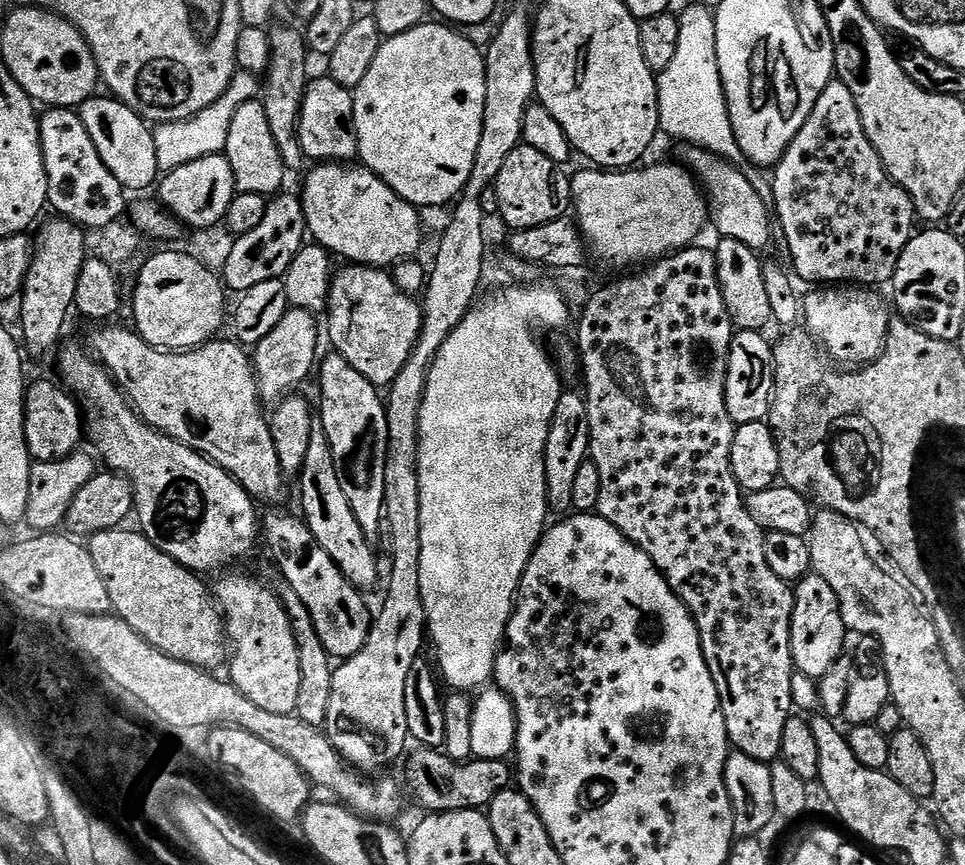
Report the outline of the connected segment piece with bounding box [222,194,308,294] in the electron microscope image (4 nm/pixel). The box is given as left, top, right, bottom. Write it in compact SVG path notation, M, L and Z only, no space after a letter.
M284 195L269 199L266 218L262 218L262 222L254 230L250 230L250 234L236 237L234 250L222 271L223 283L231 291L233 288L236 294L243 294L246 290L259 286L261 282L281 279L290 262L294 262L294 254L298 254L298 250L306 243L308 223L304 217L304 201L299 195Z

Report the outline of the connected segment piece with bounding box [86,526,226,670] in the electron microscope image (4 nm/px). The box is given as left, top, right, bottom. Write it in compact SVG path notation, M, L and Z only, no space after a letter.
M121 526L119 528L112 528L109 532L99 532L94 534L87 541L86 547L89 550L89 554L93 556L94 563L98 568L98 573L102 576L102 581L106 584L109 600L112 603L111 611L120 619L124 620L129 626L136 631L146 642L150 642L150 646L154 646L158 650L162 650L162 654L166 654L170 658L175 660L181 660L187 664L192 664L195 668L202 668L205 670L216 670L216 667L220 663L225 663L226 660L226 625L223 615L218 607L217 601L214 599L213 593L203 584L201 577L197 573L193 572L191 568L182 567L177 560L170 558L162 550L158 550L158 546L154 546L150 541L144 537L143 532L139 530L133 530L133 532L127 532L127 527Z

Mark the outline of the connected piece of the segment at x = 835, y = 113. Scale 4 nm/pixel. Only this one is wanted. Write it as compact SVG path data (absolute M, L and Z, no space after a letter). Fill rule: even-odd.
M838 78L832 79L818 94L818 102L814 102L814 110L810 110L810 118L798 130L798 134L790 142L788 149L784 151L784 157L779 164L775 165L774 172L776 177L772 180L772 200L774 205L774 216L778 221L778 228L784 231L784 240L788 243L788 252L792 255L792 264L796 267L795 275L801 276L804 280L809 280L812 286L840 286L845 282L851 282L856 286L876 286L872 284L887 285L891 281L894 270L898 266L900 252L908 243L911 242L914 235L912 223L917 223L916 208L912 204L912 199L906 194L906 190L899 188L895 182L888 177L888 171L884 168L884 163L880 161L880 155L874 150L866 130L862 126L862 118L858 114L858 106L854 102L854 94Z

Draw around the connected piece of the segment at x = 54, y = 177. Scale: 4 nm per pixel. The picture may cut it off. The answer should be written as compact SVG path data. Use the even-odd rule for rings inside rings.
M49 107L39 117L40 145L48 179L48 204L57 217L79 224L85 230L110 226L126 212L126 189L106 170L94 138L86 130L79 111Z

